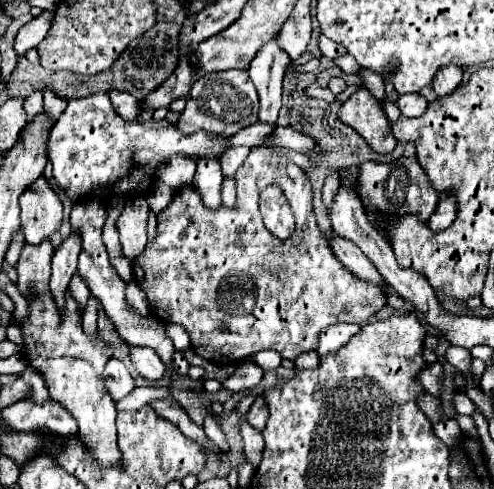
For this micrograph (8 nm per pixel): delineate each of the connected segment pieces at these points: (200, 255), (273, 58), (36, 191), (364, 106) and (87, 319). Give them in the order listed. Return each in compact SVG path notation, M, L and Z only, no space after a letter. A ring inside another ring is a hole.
M254 147L236 171L236 191L236 209L220 207L218 211L208 211L192 185L178 189L172 203L158 215L156 241L148 243L142 255L134 261L134 277L146 293L150 309L156 313L154 317L164 323L178 323L184 327L190 335L192 349L200 357L218 365L228 365L240 363L262 349L274 349L282 355L282 359L294 361L300 353L316 349L318 337L326 327L334 323L364 325L386 305L386 297L380 287L358 279L332 255L332 249L316 225L310 181L288 157L270 147ZM268 185L284 189L296 217L296 233L286 241L276 239L264 227L258 211L258 197ZM224 319L228 331L222 333L218 327Z
M276 41L264 45L256 59L252 59L248 75L260 97L260 121L276 123L278 111L282 107L282 81L286 67L292 59Z
M40 177L20 197L22 233L28 245L40 245L62 223L62 203L56 191Z
M358 87L358 91L342 103L342 107L338 109L338 119L356 129L358 135L362 135L376 153L394 151L396 139L392 135L390 121L380 101L366 87Z
M90 297L88 299L88 305L84 309L84 315L82 315L82 329L88 337L96 337L98 333L98 327L96 327L96 311L98 311L98 299Z

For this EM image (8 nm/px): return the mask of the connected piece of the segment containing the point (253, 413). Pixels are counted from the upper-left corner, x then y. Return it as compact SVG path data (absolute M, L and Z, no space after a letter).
M256 397L256 401L252 403L246 419L248 419L248 423L250 423L254 429L258 429L258 431L262 431L262 429L266 427L268 407L266 407L266 399L264 399L264 397Z

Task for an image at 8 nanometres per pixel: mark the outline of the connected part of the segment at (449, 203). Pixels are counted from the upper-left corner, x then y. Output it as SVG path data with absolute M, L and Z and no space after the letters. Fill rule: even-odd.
M444 195L444 197L440 197L438 207L436 207L434 215L430 217L428 227L430 227L430 231L444 231L446 227L452 225L454 219L456 219L456 203L454 203L454 197Z

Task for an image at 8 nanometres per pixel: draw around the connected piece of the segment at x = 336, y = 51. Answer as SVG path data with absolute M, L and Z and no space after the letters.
M320 35L320 49L324 51L326 57L340 57L340 55L346 55L346 47L342 47L340 43L334 43L332 39L326 39L324 35Z

